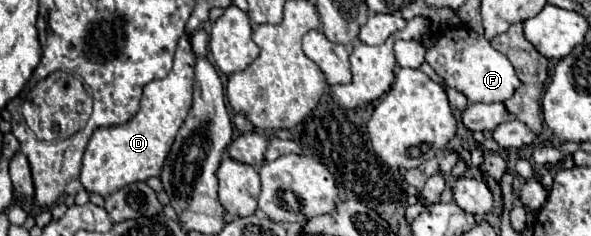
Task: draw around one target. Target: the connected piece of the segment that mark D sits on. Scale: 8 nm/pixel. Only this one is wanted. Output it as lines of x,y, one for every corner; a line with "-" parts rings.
182,36
176,48
174,66
168,72
168,76
162,80
152,80
144,86
144,96
138,114
122,126
100,128
94,132
86,148
80,172
80,182
88,192
110,196
126,184
142,182
150,176
160,174
162,162
166,160
172,142
192,108
194,64
196,56
192,52
190,36

